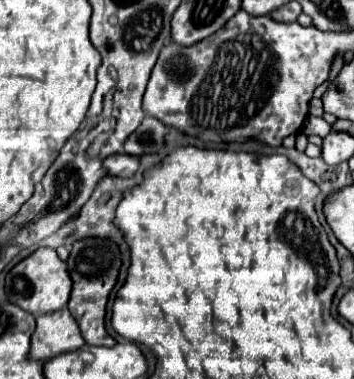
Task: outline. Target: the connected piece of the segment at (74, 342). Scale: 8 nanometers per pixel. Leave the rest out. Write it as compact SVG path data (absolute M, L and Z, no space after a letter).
M63 307L53 313L37 317L37 329L31 337L31 359L51 359L59 353L83 347L83 335L69 309Z

